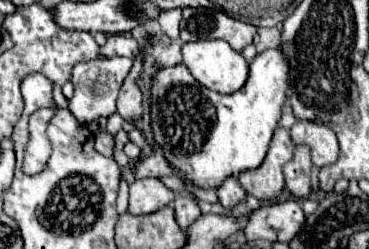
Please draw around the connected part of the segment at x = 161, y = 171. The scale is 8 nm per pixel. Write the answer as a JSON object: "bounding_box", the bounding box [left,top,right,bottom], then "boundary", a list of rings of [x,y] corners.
{"bounding_box":[135,151,179,179],"boundary":[[[161,151],[143,157],[135,163],[135,177],[143,179],[143,177],[169,177],[169,175],[177,175],[179,169],[171,167],[165,159],[165,155]]]}

